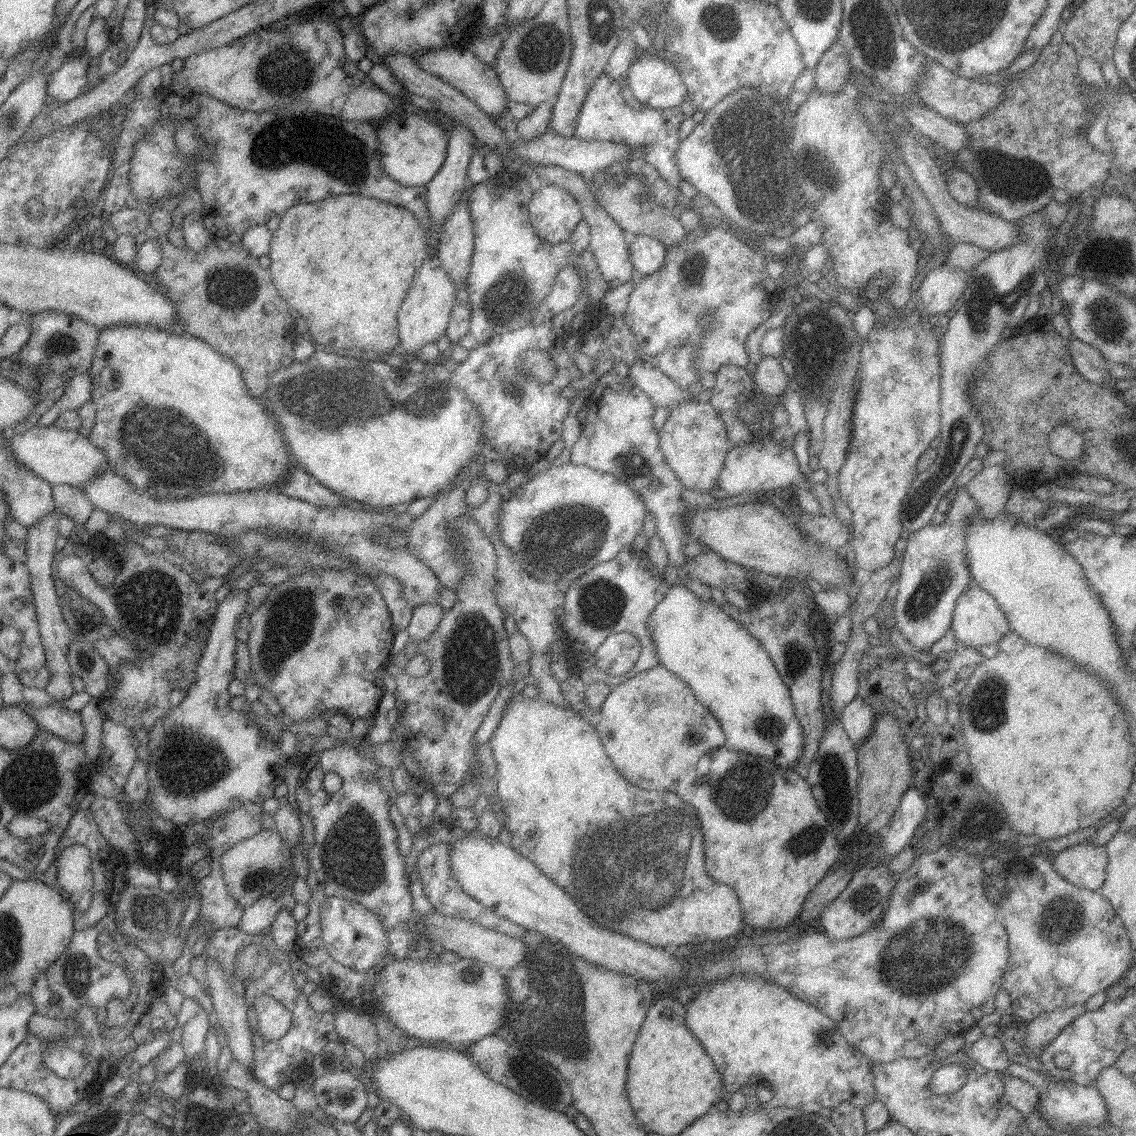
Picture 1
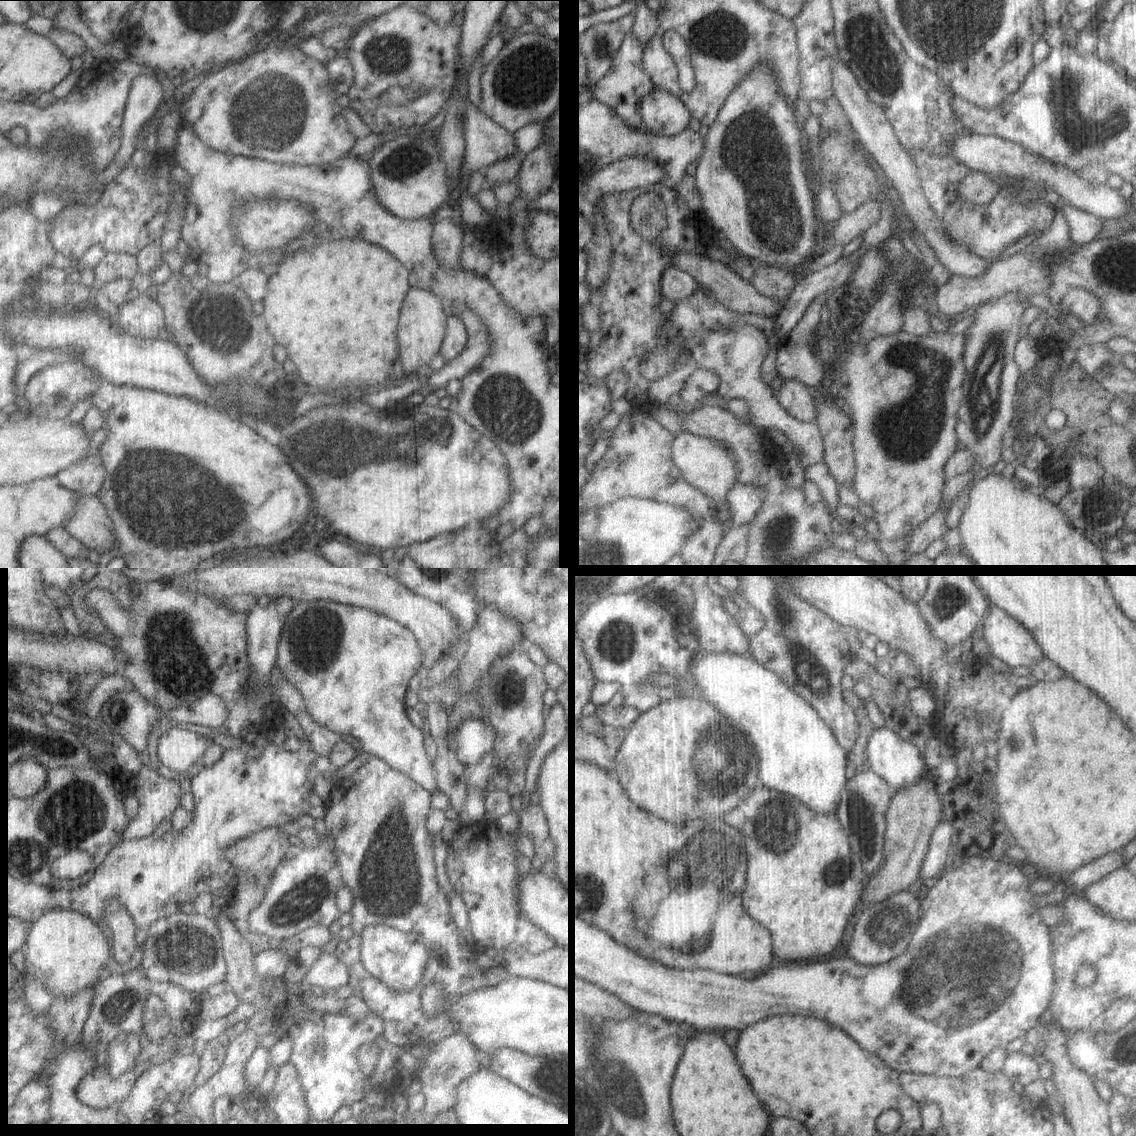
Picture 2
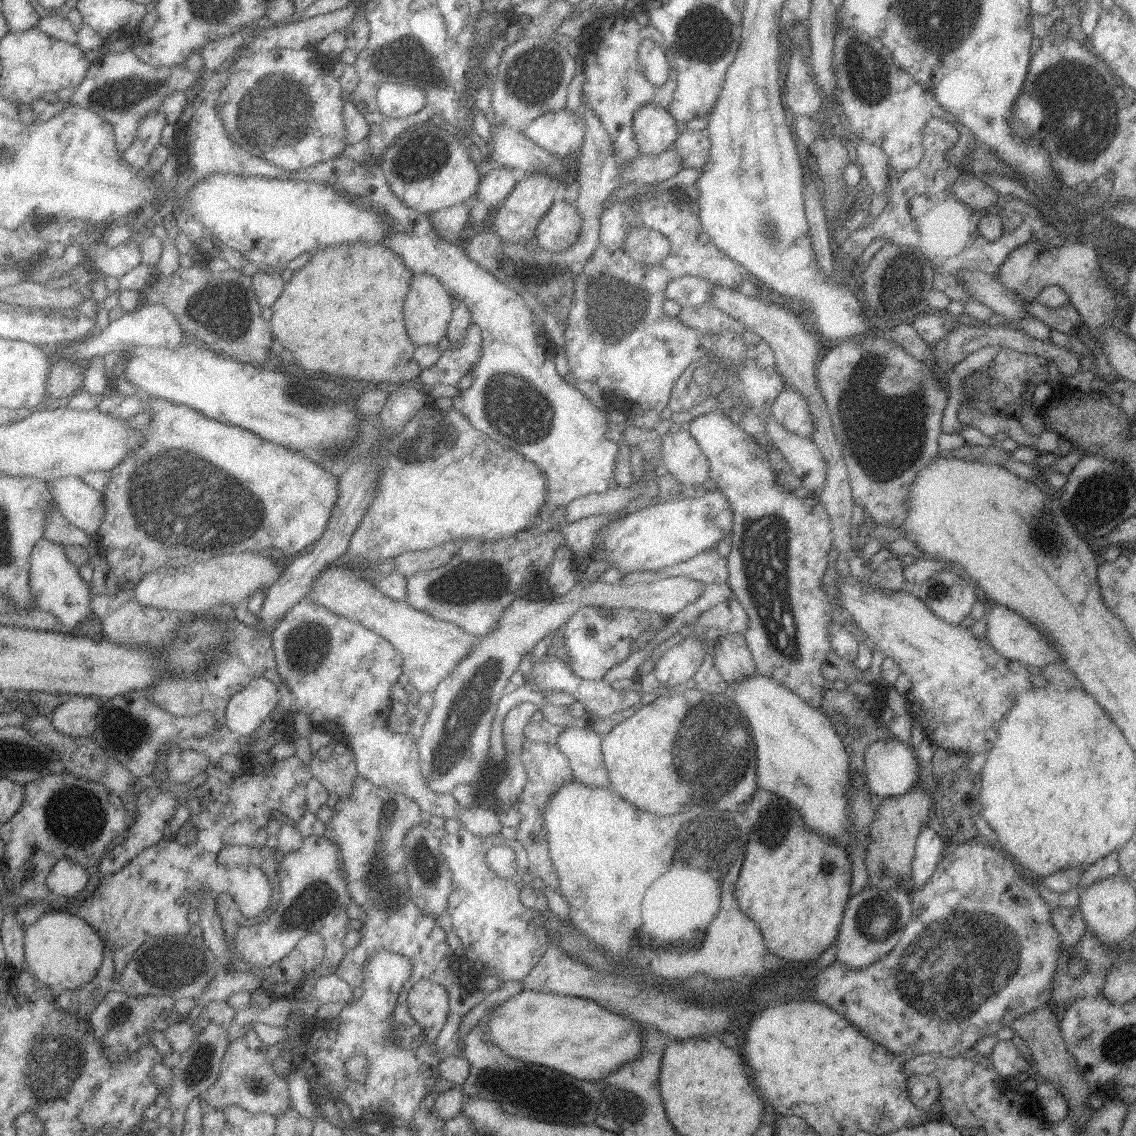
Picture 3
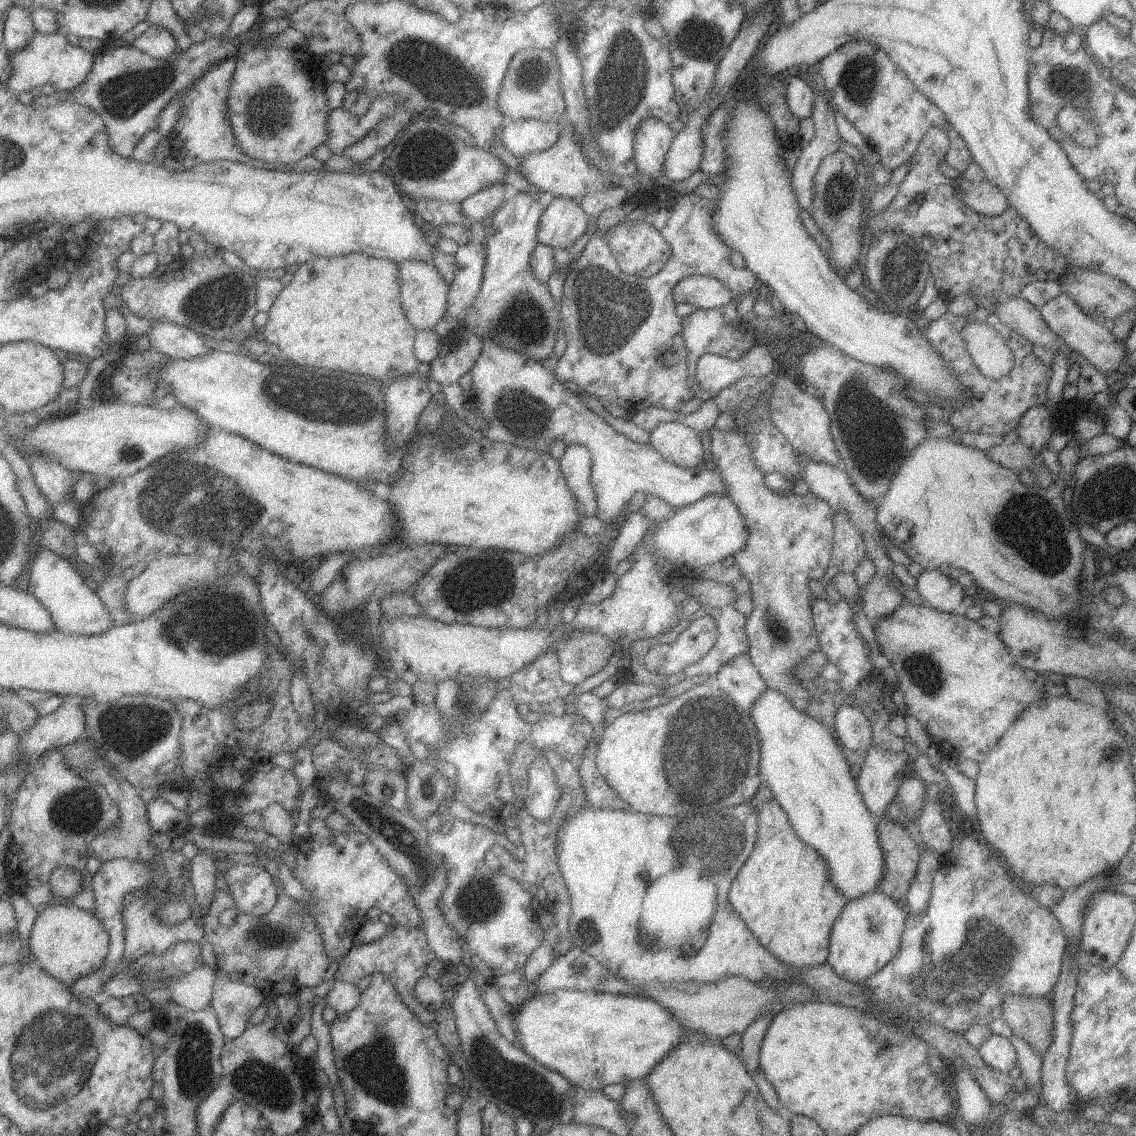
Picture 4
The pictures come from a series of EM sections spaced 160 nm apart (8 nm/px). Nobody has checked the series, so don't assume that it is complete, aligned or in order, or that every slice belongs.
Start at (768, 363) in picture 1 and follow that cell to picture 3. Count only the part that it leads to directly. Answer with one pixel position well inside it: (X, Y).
(789, 408)

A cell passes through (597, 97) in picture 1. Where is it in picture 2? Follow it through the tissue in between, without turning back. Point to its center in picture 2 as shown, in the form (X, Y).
(600, 137)

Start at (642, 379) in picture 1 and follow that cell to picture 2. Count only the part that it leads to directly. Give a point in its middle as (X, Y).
(809, 650)

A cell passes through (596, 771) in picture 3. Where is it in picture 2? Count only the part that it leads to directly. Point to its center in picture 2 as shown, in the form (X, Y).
(501, 574)

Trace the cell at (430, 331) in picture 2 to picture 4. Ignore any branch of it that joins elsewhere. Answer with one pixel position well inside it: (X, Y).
(423, 292)

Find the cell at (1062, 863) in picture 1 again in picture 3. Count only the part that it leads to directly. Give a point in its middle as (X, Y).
(1110, 909)

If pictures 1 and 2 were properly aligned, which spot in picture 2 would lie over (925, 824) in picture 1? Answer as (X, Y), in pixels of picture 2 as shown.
(957, 845)

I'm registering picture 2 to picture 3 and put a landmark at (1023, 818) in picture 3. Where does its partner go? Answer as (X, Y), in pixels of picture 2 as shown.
(1030, 825)

